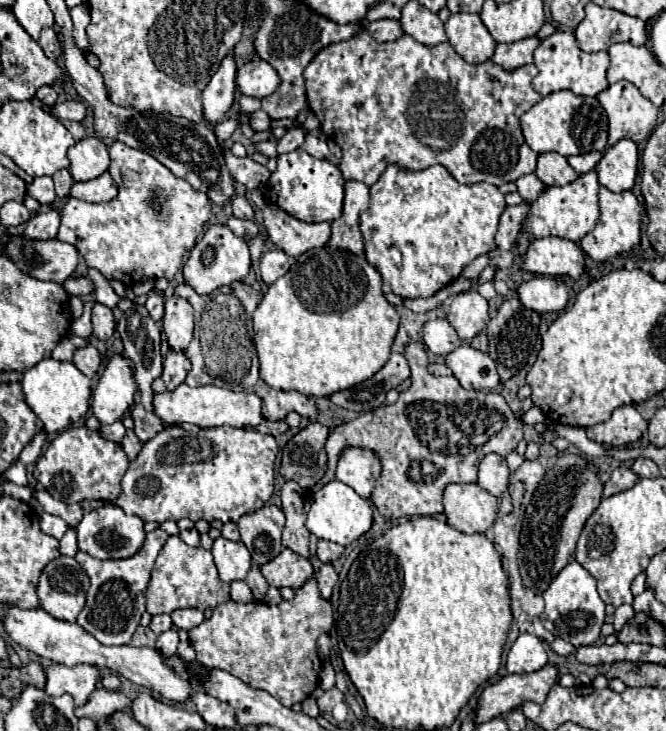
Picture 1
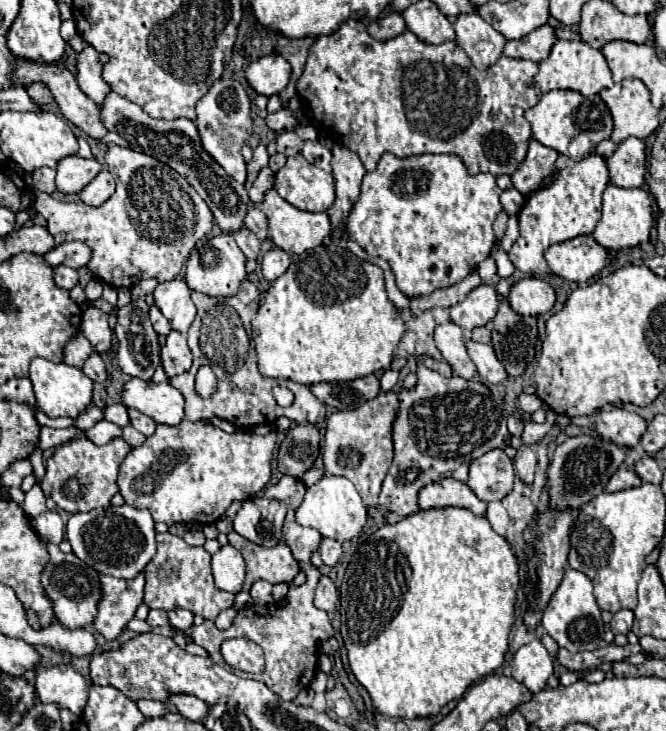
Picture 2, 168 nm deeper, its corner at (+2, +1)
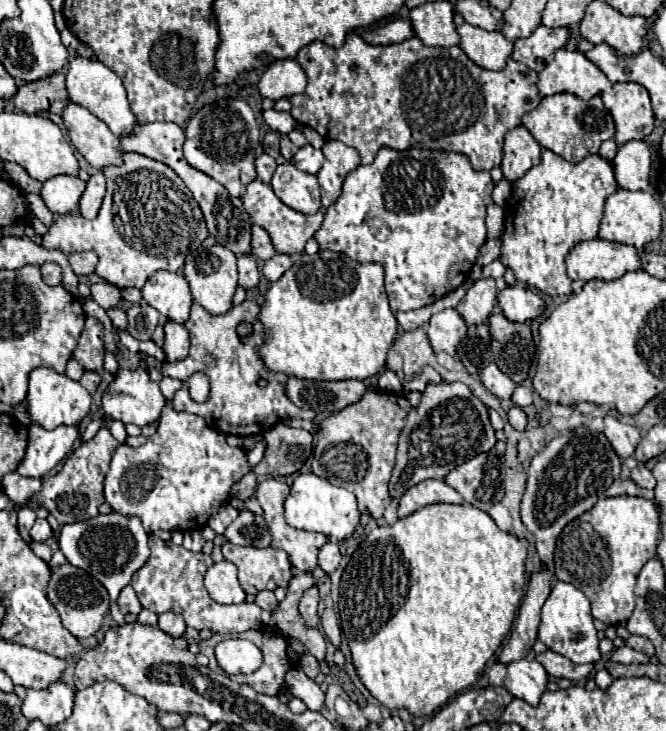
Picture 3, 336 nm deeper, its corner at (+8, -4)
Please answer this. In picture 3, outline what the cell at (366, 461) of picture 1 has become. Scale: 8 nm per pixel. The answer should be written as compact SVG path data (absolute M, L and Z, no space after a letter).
M369 389L359 403L329 415L319 425L317 445L313 451L313 473L331 481L331 485L351 489L363 515L379 519L383 517L385 507L391 503L387 483L395 465L397 437L405 425L409 407L411 405L399 395L393 399L387 393Z

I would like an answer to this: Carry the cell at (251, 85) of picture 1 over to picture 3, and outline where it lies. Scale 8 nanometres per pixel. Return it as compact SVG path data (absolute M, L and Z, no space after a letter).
M279 59L271 63L257 83L261 97L267 97L271 101L297 95L305 89L305 85L305 71L295 59Z

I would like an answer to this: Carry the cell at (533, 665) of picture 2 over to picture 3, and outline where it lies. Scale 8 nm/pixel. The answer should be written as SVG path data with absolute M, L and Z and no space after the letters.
M523 657L507 665L507 677L503 685L513 697L523 699L535 707L547 689L547 671L537 659Z

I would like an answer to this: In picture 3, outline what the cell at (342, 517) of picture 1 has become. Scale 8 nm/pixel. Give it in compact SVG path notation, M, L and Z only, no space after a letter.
M299 475L291 485L291 495L285 501L285 521L287 525L303 531L317 531L323 533L331 541L343 541L353 535L355 527L359 525L359 509L355 495L347 489L331 485L327 479L317 475Z

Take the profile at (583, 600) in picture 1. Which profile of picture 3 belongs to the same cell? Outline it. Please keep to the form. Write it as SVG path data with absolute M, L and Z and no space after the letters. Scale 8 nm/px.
M557 581L541 609L541 623L539 623L539 641L547 645L547 649L567 657L573 663L597 663L599 655L599 637L593 625L589 601L581 589L575 589L571 583Z

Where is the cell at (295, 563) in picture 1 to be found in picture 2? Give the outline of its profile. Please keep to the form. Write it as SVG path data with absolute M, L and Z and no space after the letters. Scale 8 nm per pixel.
M229 532L227 538L229 538L229 544L237 548L245 558L245 564L247 564L245 584L247 582L253 584L255 580L267 580L271 584L279 584L279 582L291 582L297 576L299 564L293 558L287 544L263 548L245 540L237 532Z

